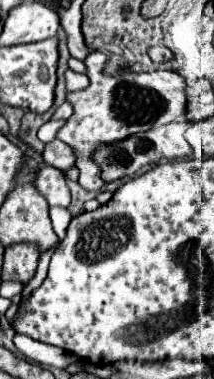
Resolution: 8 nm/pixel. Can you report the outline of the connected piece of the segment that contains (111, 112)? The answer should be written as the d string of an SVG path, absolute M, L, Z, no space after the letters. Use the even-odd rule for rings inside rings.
M91 52L85 60L87 76L91 86L81 92L69 92L67 102L73 104L73 116L59 130L57 138L67 142L75 150L77 168L81 170L79 184L85 190L101 190L107 182L101 178L101 166L93 160L93 154L105 146L123 142L131 134L149 130L153 126L163 126L173 120L181 120L187 108L185 78L171 70L159 72L117 72L113 76L105 74L109 58L103 52Z

